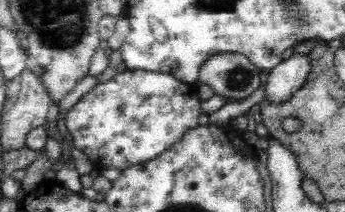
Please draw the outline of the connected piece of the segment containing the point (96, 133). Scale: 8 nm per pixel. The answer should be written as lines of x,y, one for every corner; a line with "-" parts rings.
126,69
113,78
100,82
84,94
65,114
64,125
69,140
98,168
118,168
120,171
157,158
173,146
188,130
197,128
197,118
202,114
202,101
197,96
198,84
187,84
165,73
147,72
143,69

